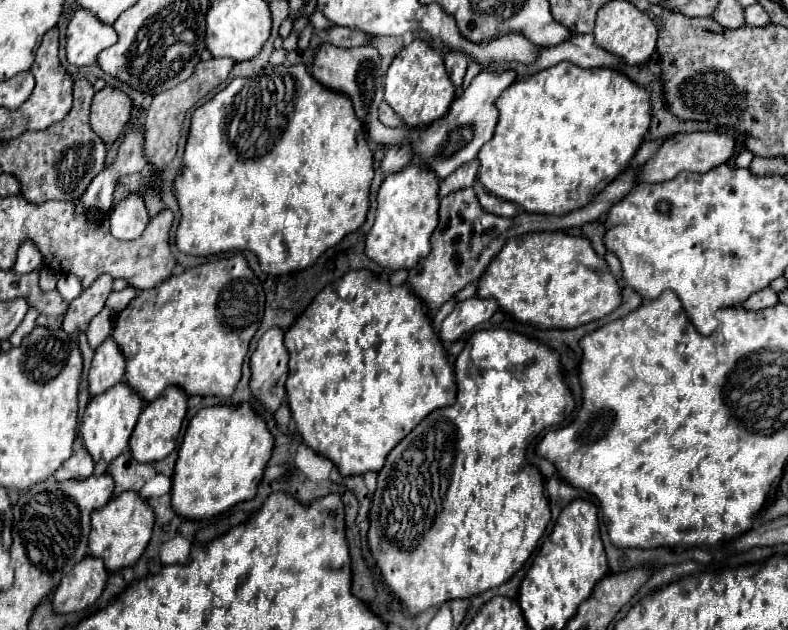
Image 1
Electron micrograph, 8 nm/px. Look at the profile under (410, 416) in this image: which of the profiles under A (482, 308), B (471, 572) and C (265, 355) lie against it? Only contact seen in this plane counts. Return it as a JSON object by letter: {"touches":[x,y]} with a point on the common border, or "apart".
{"A":{"touches":[440,338]},"B":{"touches":[424,417]},"C":{"touches":[288,364]}}

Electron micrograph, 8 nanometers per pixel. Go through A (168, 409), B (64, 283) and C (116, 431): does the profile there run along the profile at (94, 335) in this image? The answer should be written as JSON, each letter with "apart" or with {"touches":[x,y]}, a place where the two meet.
{"A":"apart","B":"apart","C":"apart"}

